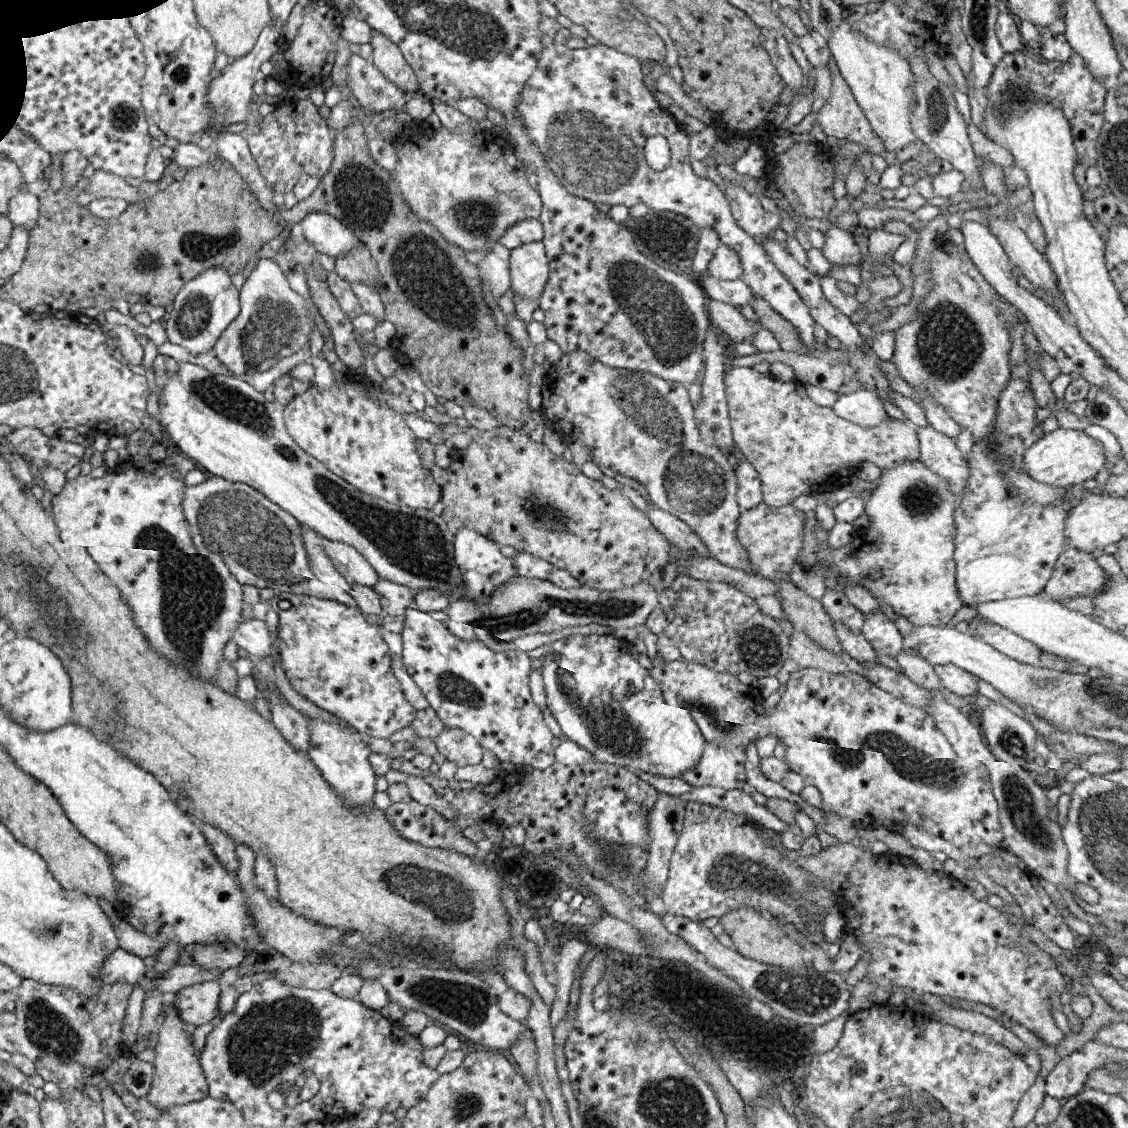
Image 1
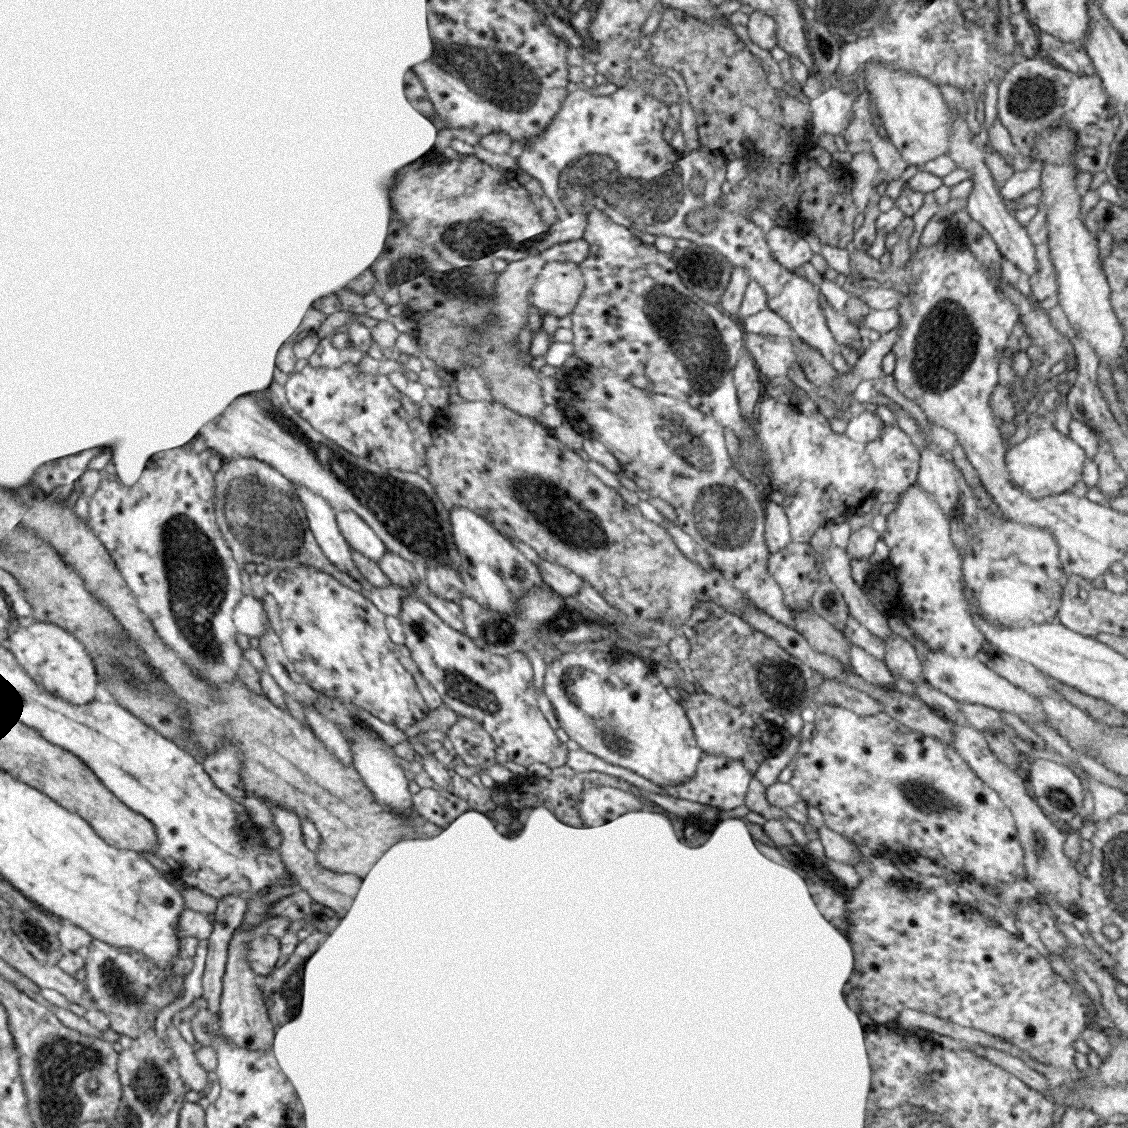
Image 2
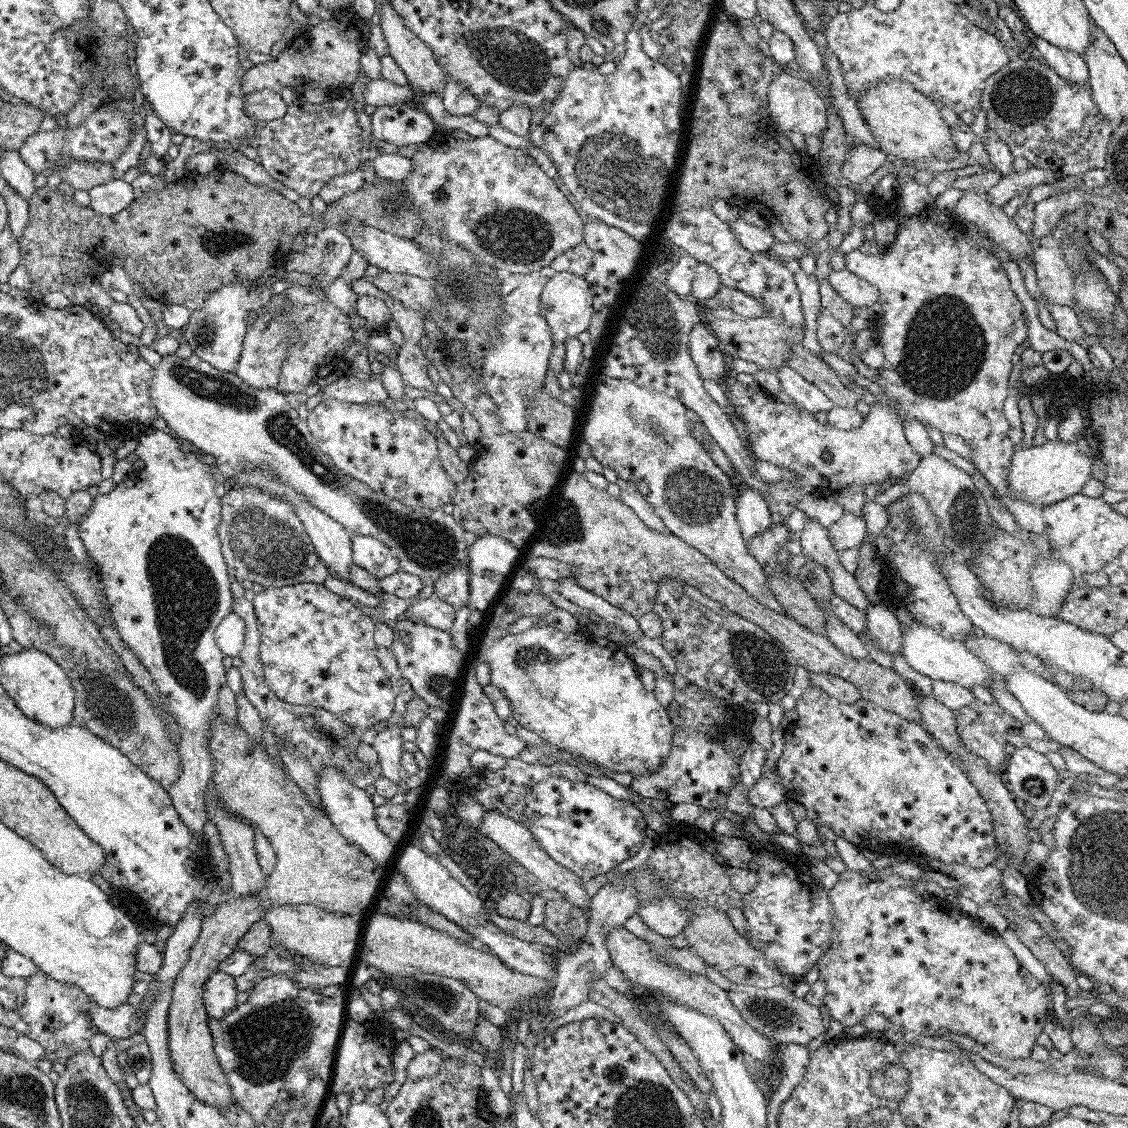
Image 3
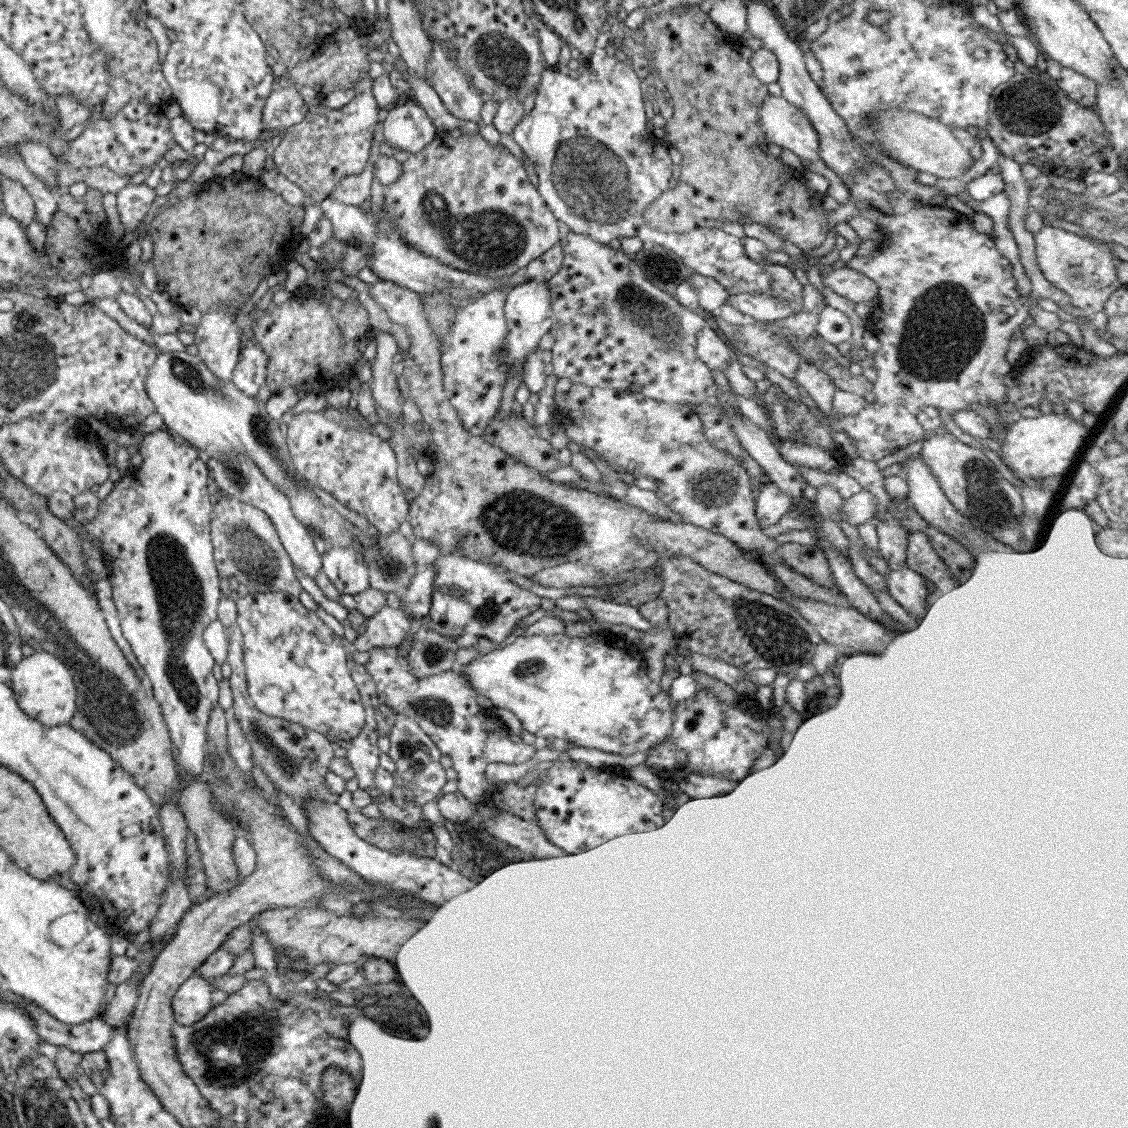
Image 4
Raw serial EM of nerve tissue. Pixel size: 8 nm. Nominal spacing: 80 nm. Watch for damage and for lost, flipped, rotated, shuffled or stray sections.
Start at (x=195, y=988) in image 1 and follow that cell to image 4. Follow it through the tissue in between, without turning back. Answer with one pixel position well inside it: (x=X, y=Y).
(x=193, y=1004)

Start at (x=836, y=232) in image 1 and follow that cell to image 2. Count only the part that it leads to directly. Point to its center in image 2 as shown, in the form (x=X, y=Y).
(x=953, y=333)

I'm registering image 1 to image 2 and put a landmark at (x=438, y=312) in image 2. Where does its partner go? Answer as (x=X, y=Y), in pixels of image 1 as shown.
(x=427, y=334)

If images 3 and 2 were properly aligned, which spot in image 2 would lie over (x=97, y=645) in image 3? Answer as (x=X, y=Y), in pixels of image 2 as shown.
(x=112, y=622)

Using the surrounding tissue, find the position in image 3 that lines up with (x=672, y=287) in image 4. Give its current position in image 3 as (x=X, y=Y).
(x=661, y=272)

